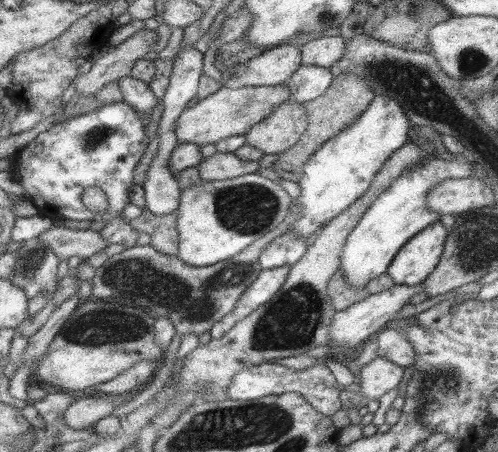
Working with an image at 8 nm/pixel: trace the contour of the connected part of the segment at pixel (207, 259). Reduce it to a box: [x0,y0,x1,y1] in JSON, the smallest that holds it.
[176,172,289,267]

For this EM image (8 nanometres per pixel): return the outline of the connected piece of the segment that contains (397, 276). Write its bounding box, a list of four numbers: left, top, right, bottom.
[386,222,447,286]

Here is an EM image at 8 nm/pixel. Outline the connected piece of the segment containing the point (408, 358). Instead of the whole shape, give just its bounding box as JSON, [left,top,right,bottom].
[374,328,414,369]

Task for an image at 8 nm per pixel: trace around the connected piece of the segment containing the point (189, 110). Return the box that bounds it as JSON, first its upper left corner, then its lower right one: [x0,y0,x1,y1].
[166,84,290,176]

